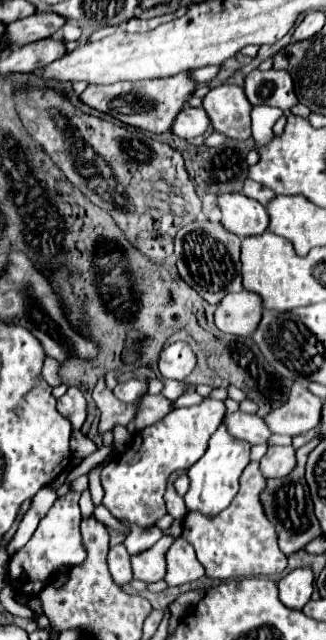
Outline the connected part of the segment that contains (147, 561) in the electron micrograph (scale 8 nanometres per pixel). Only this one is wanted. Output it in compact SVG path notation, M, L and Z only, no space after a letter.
M165 535L161 537L151 549L147 549L145 553L133 555L131 557L131 565L133 565L133 577L145 583L155 583L161 581L167 573L167 563L165 563L165 553L167 547L171 547L175 541L175 537Z

